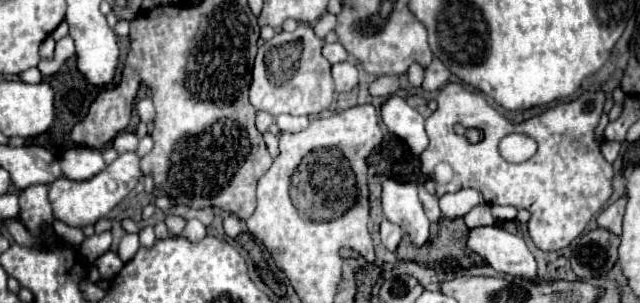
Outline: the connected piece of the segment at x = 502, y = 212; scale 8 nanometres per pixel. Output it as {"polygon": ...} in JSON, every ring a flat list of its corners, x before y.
{"polygon":[[500,205,492,207,492,215,496,221,512,221,512,219,516,219,516,213,518,211,514,207,500,207]]}

